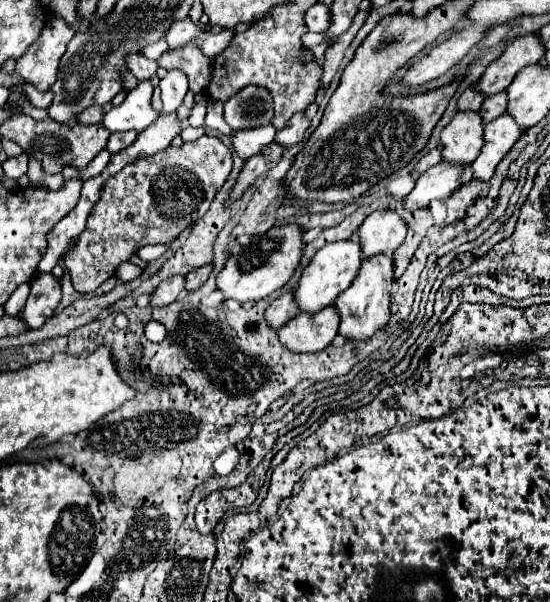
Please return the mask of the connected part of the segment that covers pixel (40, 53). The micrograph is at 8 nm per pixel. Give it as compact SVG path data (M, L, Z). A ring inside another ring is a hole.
M52 17L44 25L40 41L36 41L36 45L32 45L32 49L28 49L20 61L16 61L16 73L38 91L50 91L58 77L62 53L66 51L66 45L72 37L72 29L68 29L64 21Z

